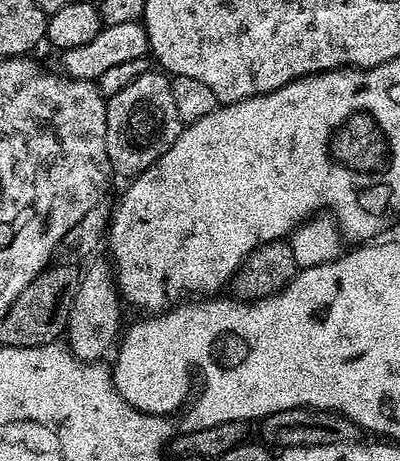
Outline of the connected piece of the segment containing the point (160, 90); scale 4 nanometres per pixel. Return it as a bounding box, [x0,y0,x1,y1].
[106,70,184,177]

